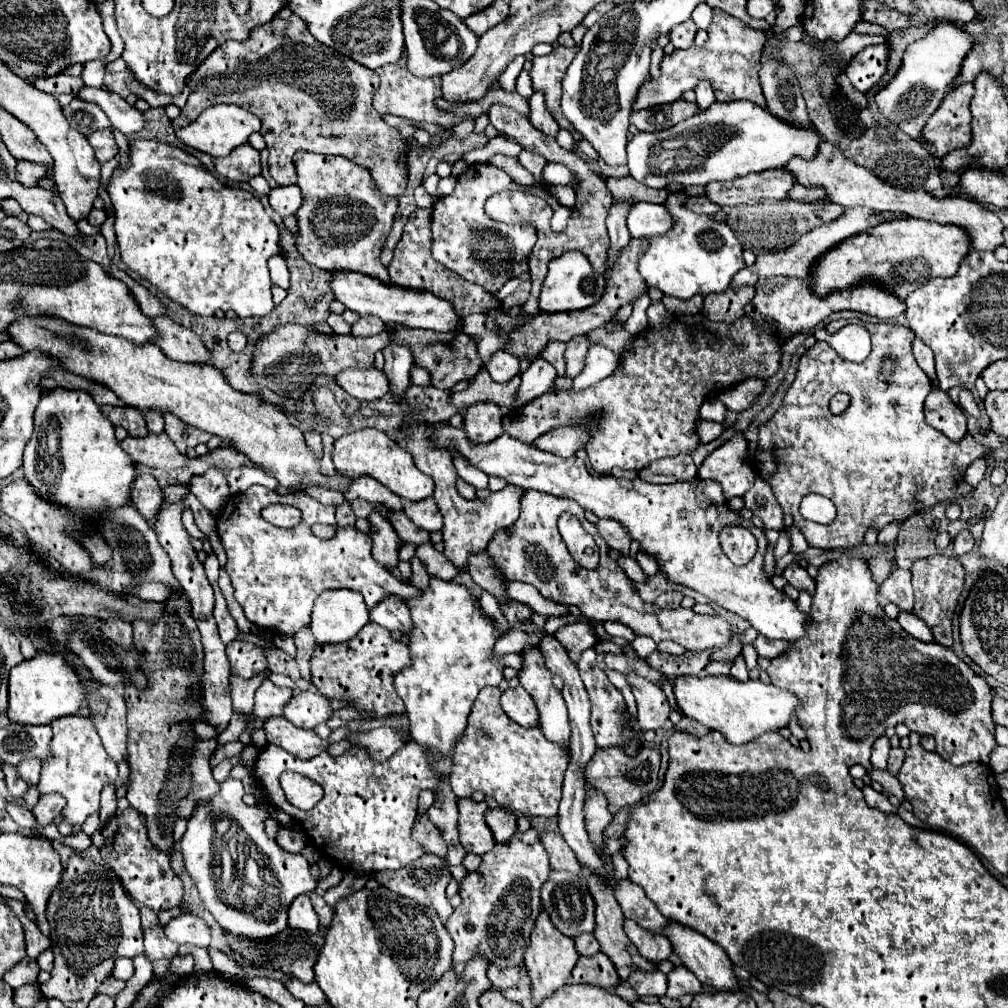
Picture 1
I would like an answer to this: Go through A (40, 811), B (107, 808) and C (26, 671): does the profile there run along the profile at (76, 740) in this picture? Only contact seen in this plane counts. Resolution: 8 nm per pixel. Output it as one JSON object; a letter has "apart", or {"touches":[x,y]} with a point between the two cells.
{"A":{"touches":[58,794]},"B":{"touches":[100,793]},"C":{"touches":[64,715]}}

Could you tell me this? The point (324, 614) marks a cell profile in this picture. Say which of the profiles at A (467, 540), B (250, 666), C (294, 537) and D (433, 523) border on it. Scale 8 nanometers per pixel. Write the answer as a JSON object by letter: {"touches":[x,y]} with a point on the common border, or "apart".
{"A":"apart","B":"apart","C":{"touches":[337,588]},"D":"apart"}

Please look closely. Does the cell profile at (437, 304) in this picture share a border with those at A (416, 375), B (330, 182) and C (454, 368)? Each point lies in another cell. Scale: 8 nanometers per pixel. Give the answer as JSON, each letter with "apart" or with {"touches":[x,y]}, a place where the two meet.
{"A":"apart","B":{"touches":[363,273]},"C":{"touches":[420,328]}}

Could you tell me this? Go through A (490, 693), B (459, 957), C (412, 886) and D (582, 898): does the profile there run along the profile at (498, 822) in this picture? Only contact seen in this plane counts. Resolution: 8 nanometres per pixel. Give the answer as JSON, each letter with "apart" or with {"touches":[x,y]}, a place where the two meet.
{"A":{"touches":[509,810]},"B":{"touches":[509,840]},"C":"apart","D":"apart"}

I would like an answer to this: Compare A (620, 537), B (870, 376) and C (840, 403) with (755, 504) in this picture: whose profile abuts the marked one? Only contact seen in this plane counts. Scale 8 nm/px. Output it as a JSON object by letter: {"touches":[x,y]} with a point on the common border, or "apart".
{"A":"apart","B":{"touches":[773,493]},"C":"apart"}

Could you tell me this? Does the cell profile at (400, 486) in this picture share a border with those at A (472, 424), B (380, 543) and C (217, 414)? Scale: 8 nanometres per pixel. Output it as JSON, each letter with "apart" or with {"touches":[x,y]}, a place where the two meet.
{"A":"apart","B":"apart","C":{"touches":[344,475]}}

